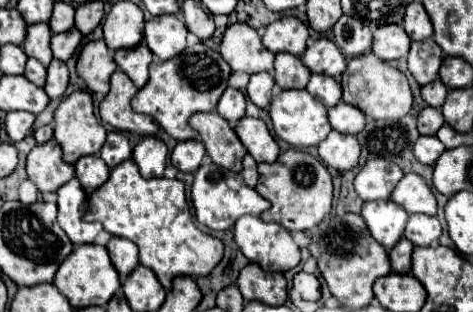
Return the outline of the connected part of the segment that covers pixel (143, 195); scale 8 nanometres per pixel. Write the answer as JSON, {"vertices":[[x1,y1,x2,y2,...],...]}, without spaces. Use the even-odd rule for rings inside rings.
{"vertices":[[132,159,114,167,108,183,90,195,84,219,100,221,108,233,136,243,140,265,152,269,166,291,172,289,176,275,210,275,224,255,224,243,196,227,184,181,166,177,144,179]]}

